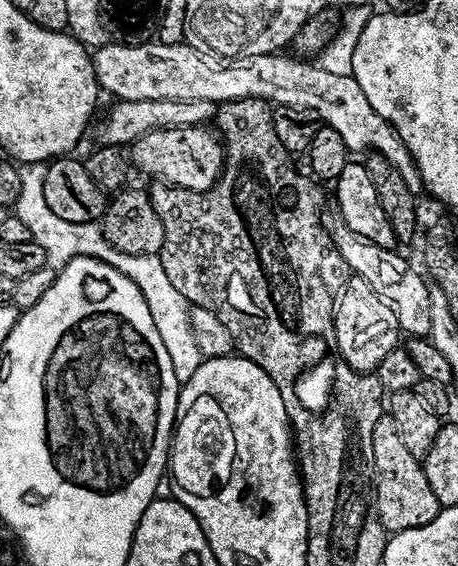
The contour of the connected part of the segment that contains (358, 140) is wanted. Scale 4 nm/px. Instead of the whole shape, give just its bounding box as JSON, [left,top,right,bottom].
[92,42,422,193]

